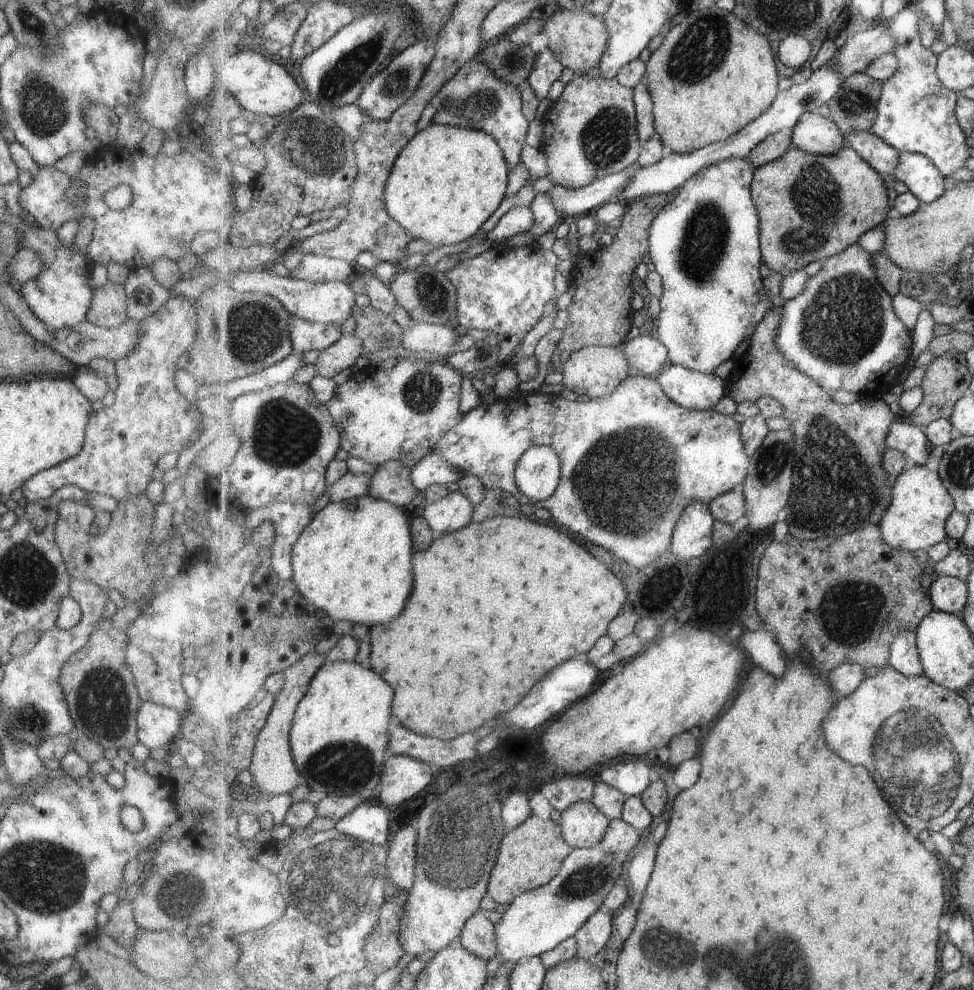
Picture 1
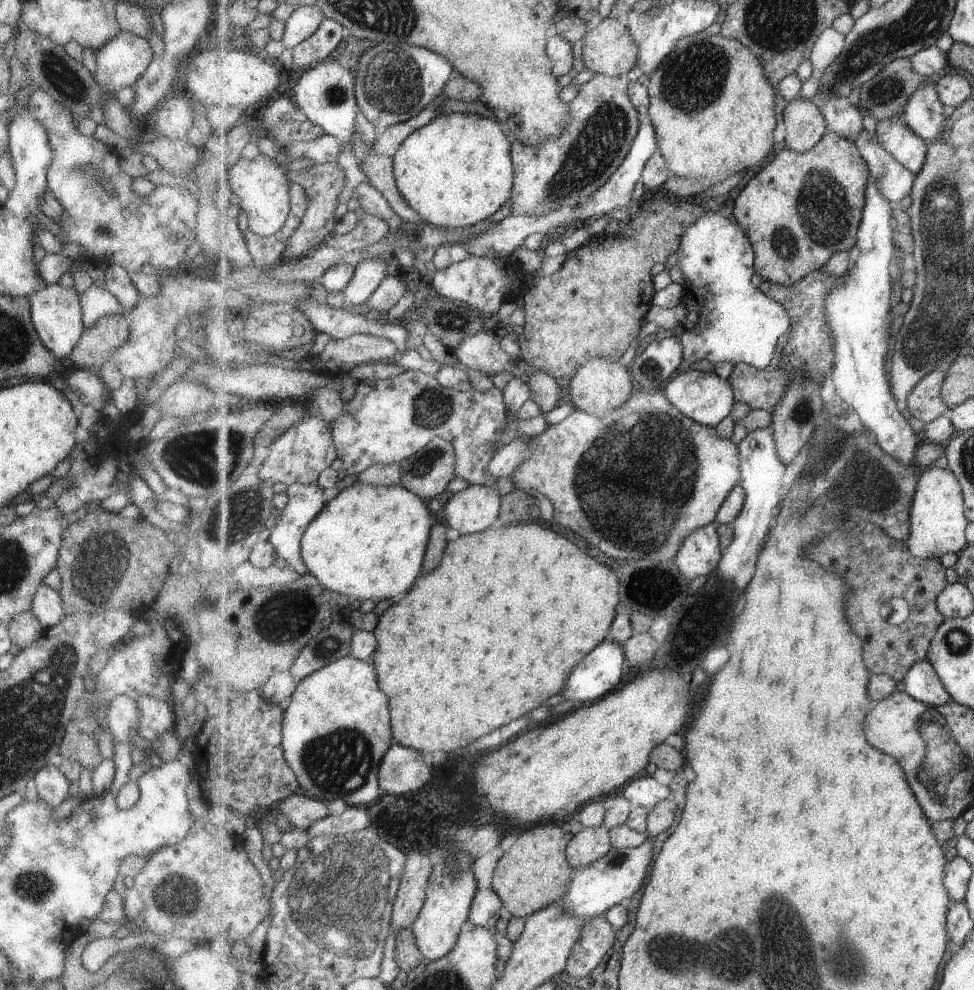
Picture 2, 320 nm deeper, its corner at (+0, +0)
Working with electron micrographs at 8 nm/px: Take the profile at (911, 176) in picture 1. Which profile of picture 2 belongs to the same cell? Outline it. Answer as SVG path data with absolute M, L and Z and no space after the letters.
M901 116L877 122L880 143L903 165L917 174L926 164L928 142L918 135Z

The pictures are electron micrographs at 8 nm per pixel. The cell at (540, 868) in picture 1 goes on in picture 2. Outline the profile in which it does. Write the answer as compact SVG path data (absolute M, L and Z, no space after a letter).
M556 822L545 826L535 825L517 835L511 850L498 860L492 884L511 916L528 918L566 894L576 873L566 853L573 840L574 834L566 825Z

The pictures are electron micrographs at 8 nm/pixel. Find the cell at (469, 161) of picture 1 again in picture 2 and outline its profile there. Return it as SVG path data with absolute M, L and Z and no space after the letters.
M473 112L439 115L399 148L394 175L401 194L427 224L466 229L489 219L512 197L512 143L497 118Z

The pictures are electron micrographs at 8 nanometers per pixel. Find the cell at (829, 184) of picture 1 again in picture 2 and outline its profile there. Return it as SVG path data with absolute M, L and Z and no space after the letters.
M798 98L788 103L782 120L786 127L784 145L746 184L731 207L734 218L753 243L756 274L763 281L793 286L809 273L823 269L834 254L857 246L871 170L851 139L828 132L826 118L814 99Z

